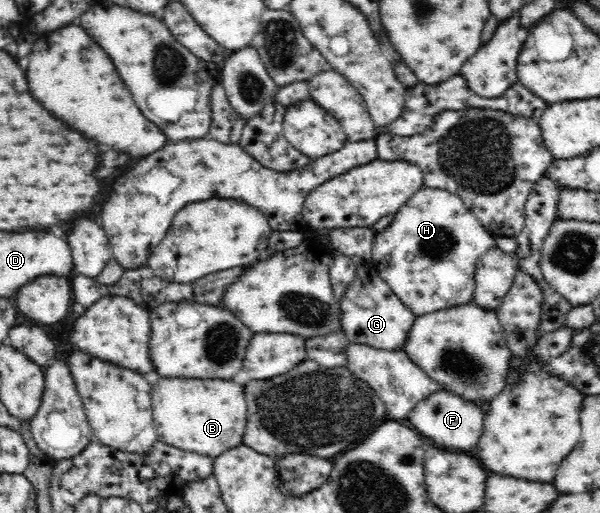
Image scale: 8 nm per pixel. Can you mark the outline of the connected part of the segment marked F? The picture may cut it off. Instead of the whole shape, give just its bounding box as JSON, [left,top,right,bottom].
[407,389,486,449]

